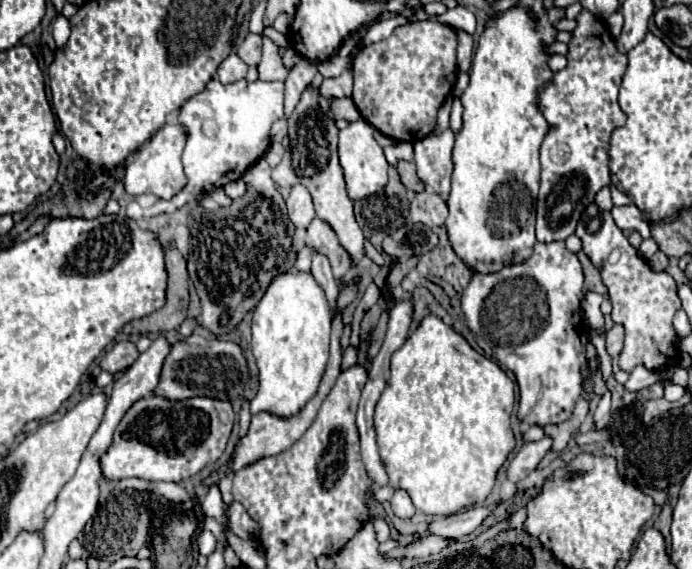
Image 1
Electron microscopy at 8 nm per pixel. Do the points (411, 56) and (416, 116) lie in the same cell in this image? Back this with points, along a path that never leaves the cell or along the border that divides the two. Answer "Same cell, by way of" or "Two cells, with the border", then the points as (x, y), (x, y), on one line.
Same cell, by way of (414, 72)

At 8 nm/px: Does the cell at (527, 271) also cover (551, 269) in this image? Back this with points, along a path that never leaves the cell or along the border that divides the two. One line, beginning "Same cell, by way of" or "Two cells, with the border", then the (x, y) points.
Same cell, by way of (539, 270)

